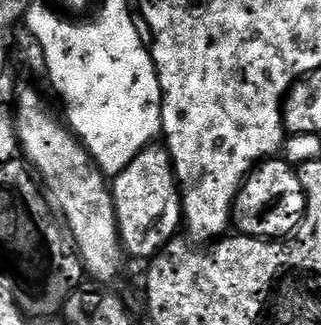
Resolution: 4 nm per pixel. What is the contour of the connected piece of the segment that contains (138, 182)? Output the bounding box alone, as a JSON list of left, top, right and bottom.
[110,143,181,259]

